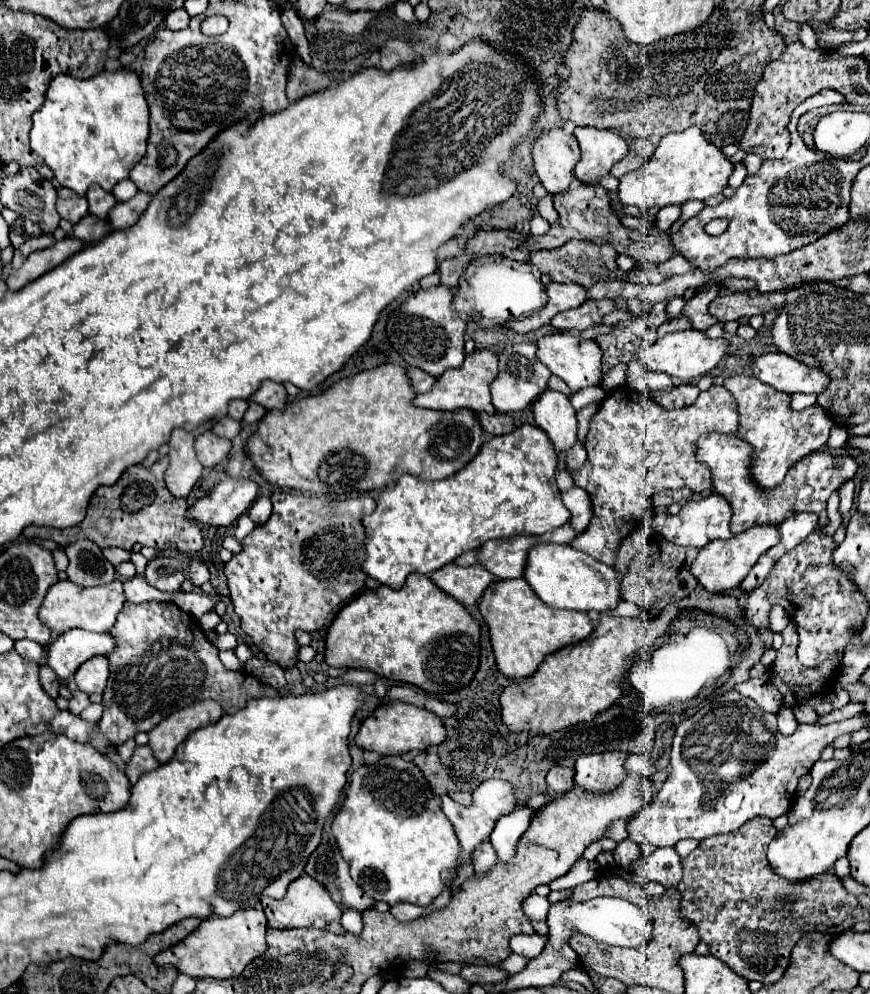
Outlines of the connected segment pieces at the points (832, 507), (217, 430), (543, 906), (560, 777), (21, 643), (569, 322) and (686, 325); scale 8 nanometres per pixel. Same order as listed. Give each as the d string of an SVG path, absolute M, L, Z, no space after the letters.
M832 492L830 500L828 500L828 516L830 516L830 524L826 528L826 534L834 534L840 526L840 514L838 514L838 492Z
M224 416L222 420L218 420L218 422L214 424L212 432L214 432L216 436L220 436L220 438L232 440L232 438L240 432L240 422L234 420L234 418L230 418L230 416Z
M532 893L522 904L523 912L531 920L546 921L550 902L548 897Z
M554 766L548 772L546 782L548 782L548 790L564 794L564 792L568 792L568 790L574 788L574 770L564 768L564 766Z
M18 640L16 642L16 652L28 660L34 660L34 662L42 662L42 656L44 656L44 648L38 644L38 642L32 642L32 640Z
M586 300L586 304L566 310L566 312L558 312L552 318L552 326L556 330L586 330L590 326L602 324L602 318L606 314L610 314L612 310L616 310L616 302L614 300Z
M674 318L674 320L668 320L666 324L662 324L658 328L658 336L670 334L670 332L684 332L684 330L692 330L690 320L686 320L686 318Z

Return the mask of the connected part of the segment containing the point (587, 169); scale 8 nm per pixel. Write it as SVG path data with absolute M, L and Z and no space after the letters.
M584 126L576 128L574 136L580 144L580 160L574 166L574 176L586 184L596 184L600 176L608 174L628 154L626 140L612 130Z

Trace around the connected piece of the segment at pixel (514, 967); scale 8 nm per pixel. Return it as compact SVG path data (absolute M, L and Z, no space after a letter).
M512 954L510 958L506 958L502 964L500 964L500 968L504 968L508 974L518 974L518 972L522 972L522 968L528 964L528 958L524 958L524 956L518 956L518 954Z

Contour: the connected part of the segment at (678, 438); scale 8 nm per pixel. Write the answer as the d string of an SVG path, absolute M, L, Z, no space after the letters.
M628 386L612 390L590 420L584 442L588 460L578 474L574 472L572 476L574 484L588 492L594 516L588 528L578 534L570 546L614 566L616 550L646 518L646 506L654 492L678 488L690 488L692 492L712 490L708 468L694 458L696 440L712 432L738 432L736 402L724 386L712 386L710 390L700 392L692 406L680 410L664 410L650 396Z

